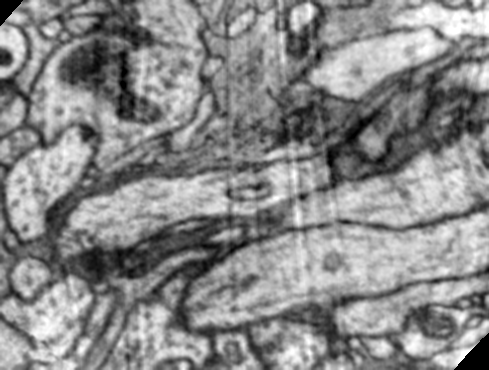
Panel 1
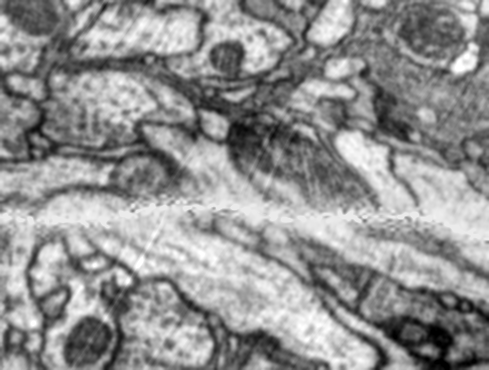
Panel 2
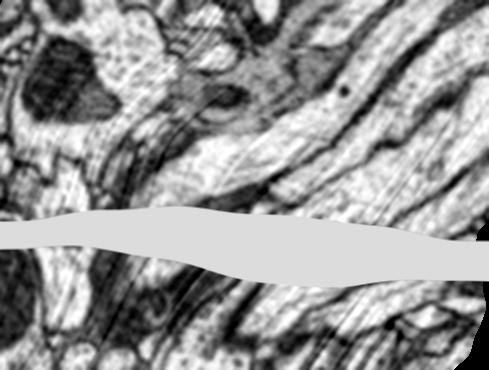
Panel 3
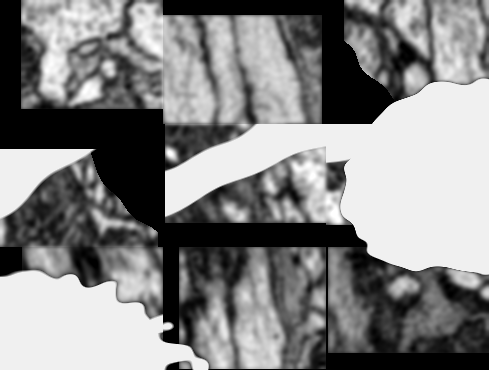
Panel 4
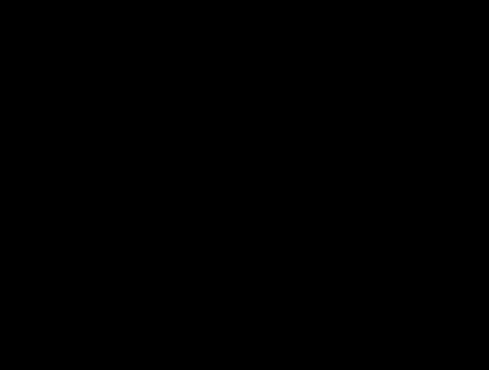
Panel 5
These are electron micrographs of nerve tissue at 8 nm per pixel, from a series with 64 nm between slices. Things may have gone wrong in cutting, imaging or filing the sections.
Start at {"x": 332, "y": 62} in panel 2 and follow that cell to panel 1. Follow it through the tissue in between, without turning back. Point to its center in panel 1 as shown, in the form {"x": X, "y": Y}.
{"x": 240, "y": 24}

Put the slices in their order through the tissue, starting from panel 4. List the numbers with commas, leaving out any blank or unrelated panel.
4, 3, 1, 2

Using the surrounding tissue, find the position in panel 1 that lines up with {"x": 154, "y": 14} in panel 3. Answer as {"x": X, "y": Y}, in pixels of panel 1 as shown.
{"x": 206, "y": 26}

